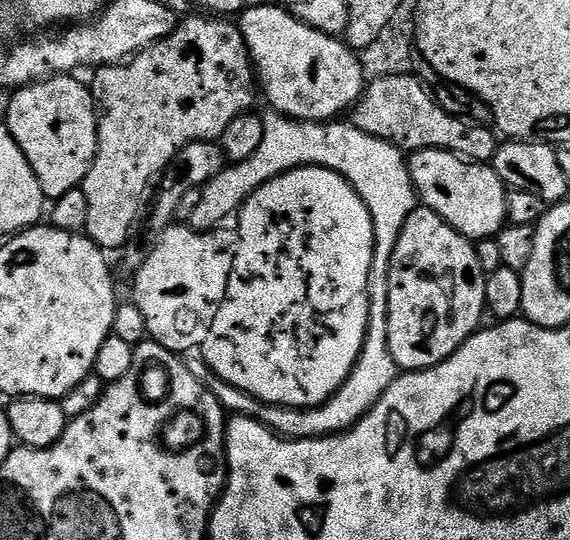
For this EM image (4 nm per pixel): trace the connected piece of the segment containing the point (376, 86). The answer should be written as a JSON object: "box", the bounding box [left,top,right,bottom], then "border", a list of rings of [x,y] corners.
{"box":[350,72,497,163],"border":[[[405,72],[398,76],[372,78],[364,87],[364,95],[350,111],[351,125],[405,152],[448,150],[470,162],[491,163],[496,155],[497,135],[487,126],[478,126],[461,118],[459,113],[445,108],[441,103],[440,107],[428,95],[427,88],[418,79],[411,78],[410,74]]]}

